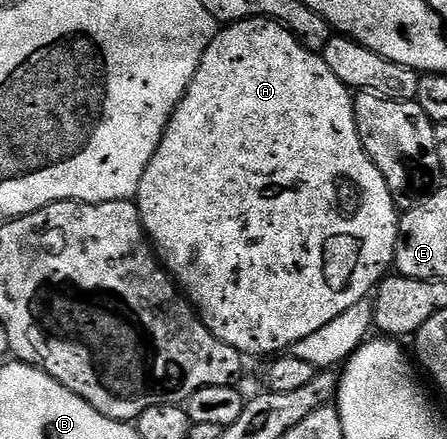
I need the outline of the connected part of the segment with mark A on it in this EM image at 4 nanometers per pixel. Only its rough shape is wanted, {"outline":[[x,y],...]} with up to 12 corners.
{"outline":[[268,18],[211,39],[139,219],[275,356],[392,269],[352,91]]}

